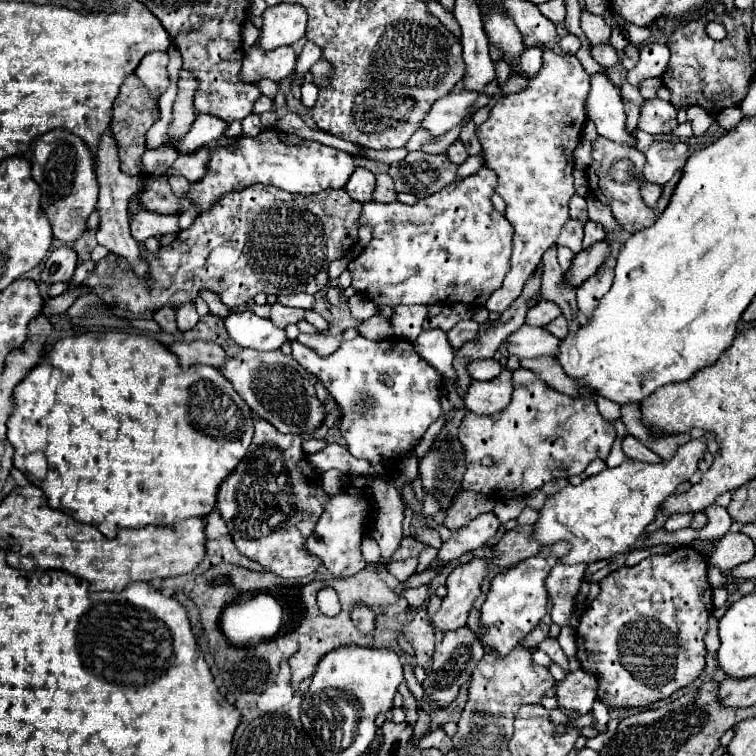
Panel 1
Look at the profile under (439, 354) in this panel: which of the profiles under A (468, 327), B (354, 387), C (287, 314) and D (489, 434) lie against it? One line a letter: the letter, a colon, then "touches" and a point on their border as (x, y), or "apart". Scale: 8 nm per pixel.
A: touches (450, 342)
B: touches (427, 361)
C: apart
D: apart

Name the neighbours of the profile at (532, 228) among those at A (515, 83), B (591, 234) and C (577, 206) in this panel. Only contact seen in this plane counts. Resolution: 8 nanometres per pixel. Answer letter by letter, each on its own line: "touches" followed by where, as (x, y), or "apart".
A: touches (519, 91)
B: apart
C: touches (568, 205)

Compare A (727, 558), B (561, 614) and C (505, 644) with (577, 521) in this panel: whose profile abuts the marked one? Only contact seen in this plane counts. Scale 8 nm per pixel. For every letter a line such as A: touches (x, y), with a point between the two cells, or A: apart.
A: apart
B: touches (573, 564)
C: touches (559, 541)

